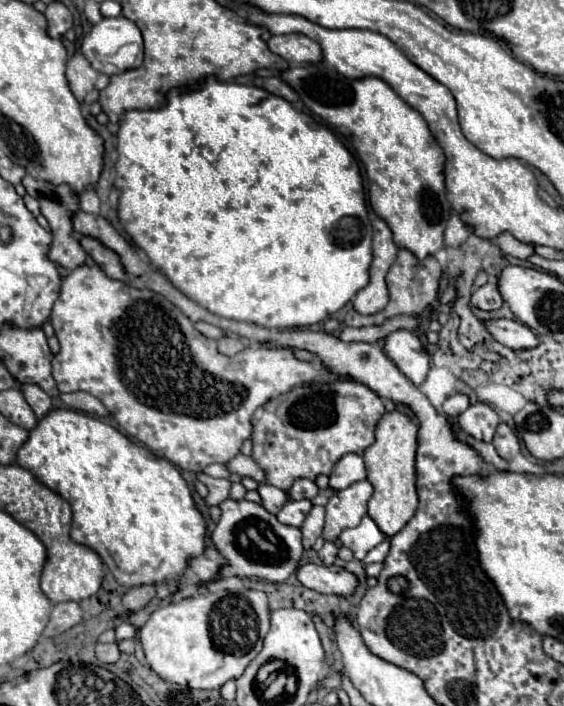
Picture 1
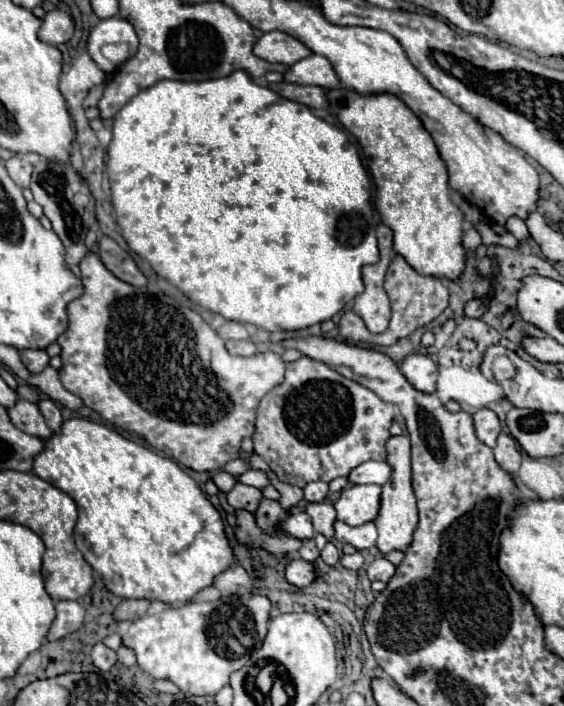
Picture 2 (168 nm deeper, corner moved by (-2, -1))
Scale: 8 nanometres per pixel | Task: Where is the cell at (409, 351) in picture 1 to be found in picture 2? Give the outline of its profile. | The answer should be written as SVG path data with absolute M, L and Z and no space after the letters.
M410 354L404 362L400 372L408 378L408 382L424 392L424 394L432 394L436 390L436 378L438 378L438 366L434 364L434 360L430 356L424 354Z

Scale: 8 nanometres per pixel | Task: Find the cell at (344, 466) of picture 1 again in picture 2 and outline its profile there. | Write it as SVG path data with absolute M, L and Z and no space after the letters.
M386 460L380 462L364 462L360 464L356 470L352 470L352 474L348 476L348 480L352 484L378 484L384 486L392 476L392 466Z

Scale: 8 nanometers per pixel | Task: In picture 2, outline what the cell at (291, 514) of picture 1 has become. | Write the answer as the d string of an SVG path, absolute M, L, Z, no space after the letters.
M298 512L298 514L290 514L284 520L284 530L288 536L298 538L298 540L306 540L306 538L314 538L314 528L310 522L310 516L306 512Z

